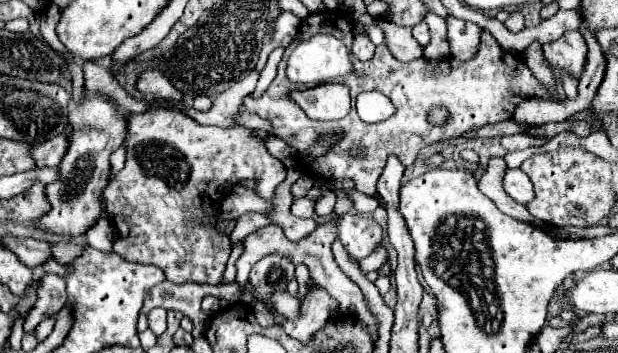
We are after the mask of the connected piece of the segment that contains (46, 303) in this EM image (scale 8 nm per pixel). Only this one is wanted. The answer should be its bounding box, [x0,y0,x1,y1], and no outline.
[24,275,66,333]

